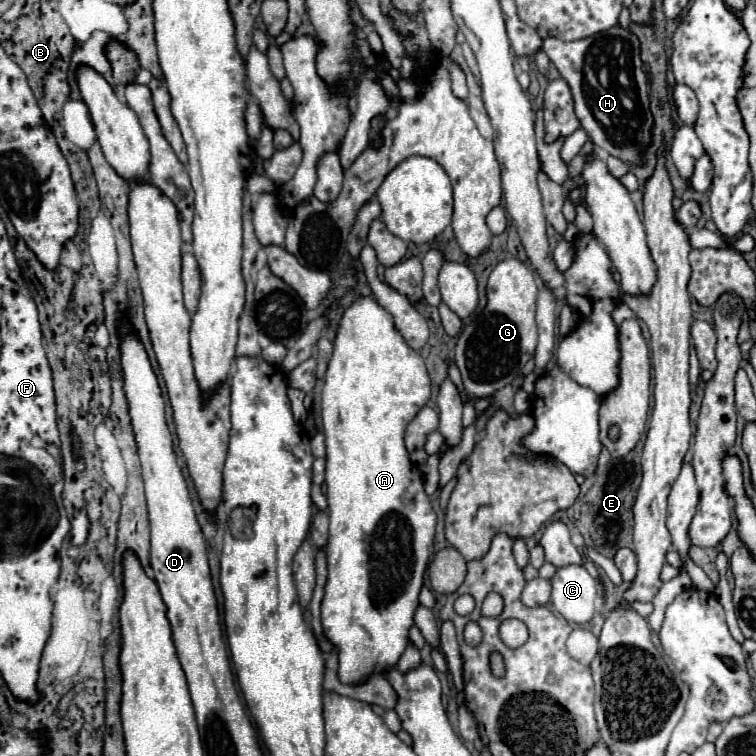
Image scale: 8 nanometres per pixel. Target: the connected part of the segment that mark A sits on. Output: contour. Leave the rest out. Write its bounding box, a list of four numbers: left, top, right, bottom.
[322,296,436,684]

